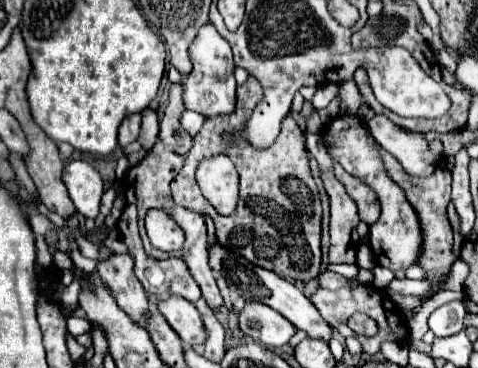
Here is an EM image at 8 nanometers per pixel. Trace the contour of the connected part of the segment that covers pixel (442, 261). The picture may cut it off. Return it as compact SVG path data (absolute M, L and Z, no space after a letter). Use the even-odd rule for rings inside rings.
M380 148L380 156L382 156L384 166L388 168L388 174L392 176L392 180L396 180L396 184L400 184L400 188L404 188L408 202L412 204L412 208L416 208L416 214L420 214L420 226L424 228L424 252L420 252L422 256L416 264L426 272L424 280L432 282L436 286L436 292L438 292L442 288L446 276L450 274L452 264L458 260L456 254L452 252L453 230L448 222L448 216L446 216L446 206L450 204L450 184L452 184L450 170L438 168L428 178L416 178L416 176L408 176L400 168L400 164L396 164L396 158L388 156L388 152L384 152L384 148Z

